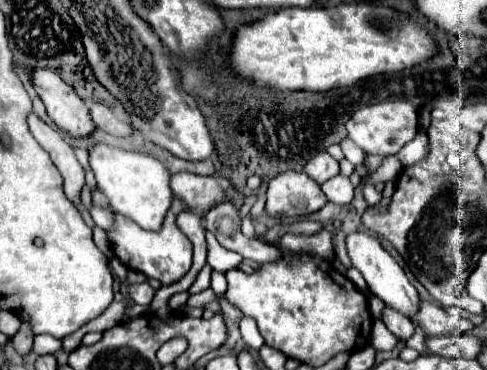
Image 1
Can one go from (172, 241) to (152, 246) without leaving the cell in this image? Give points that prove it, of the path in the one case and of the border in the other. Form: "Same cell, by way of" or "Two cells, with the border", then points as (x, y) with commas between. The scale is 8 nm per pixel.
Same cell, by way of (163, 249)

